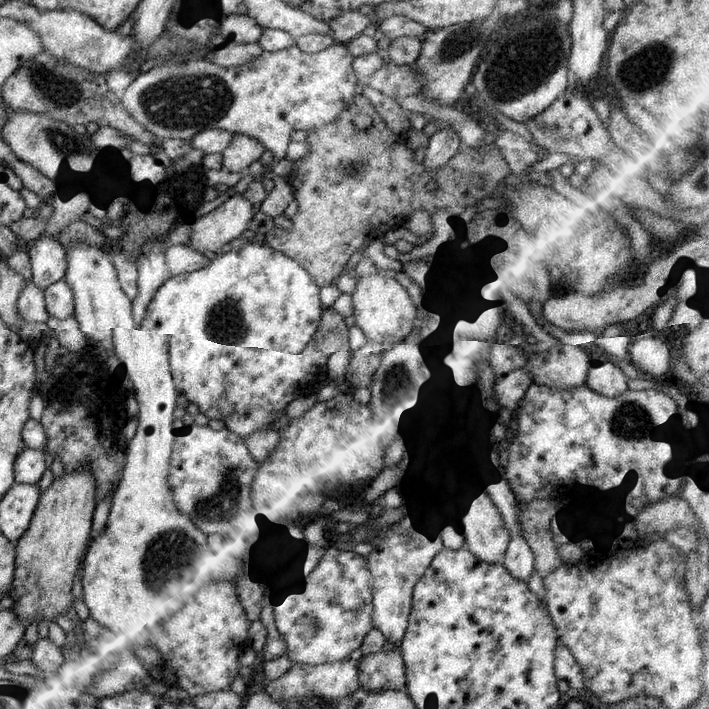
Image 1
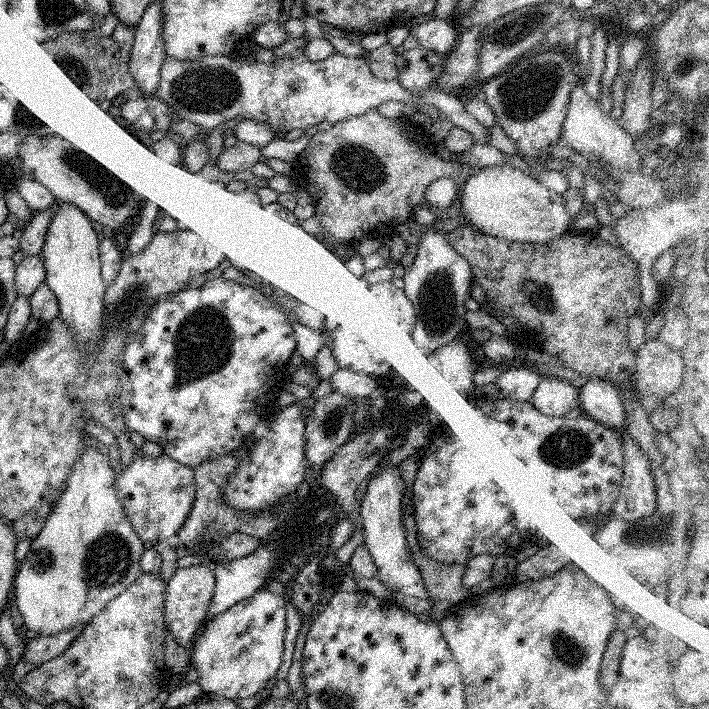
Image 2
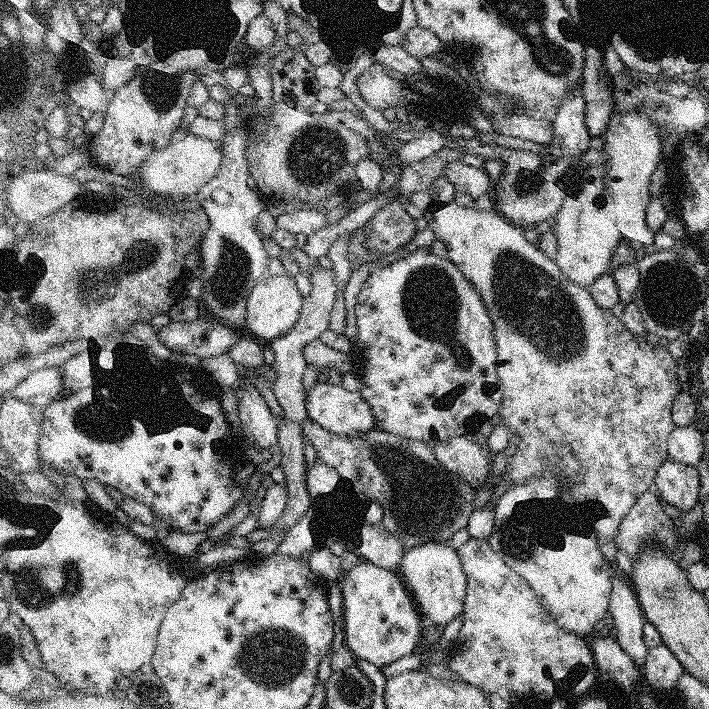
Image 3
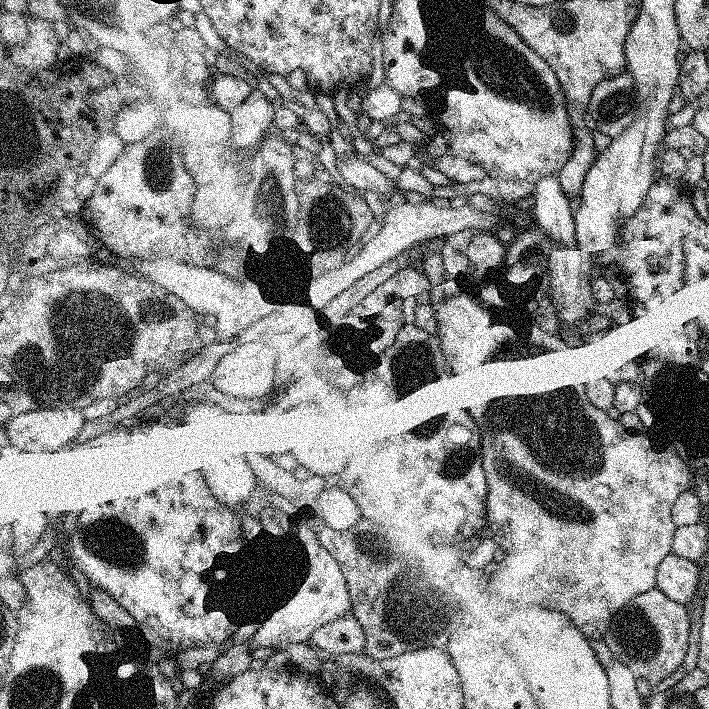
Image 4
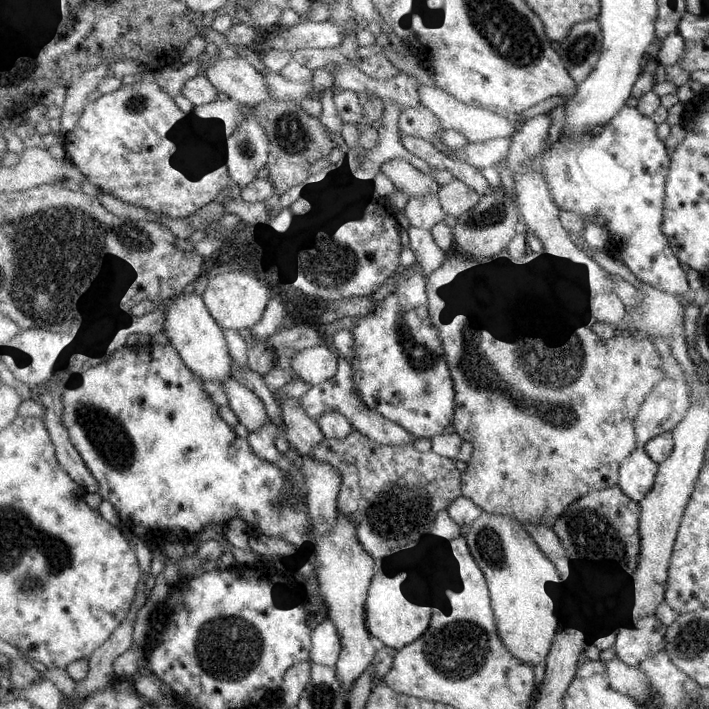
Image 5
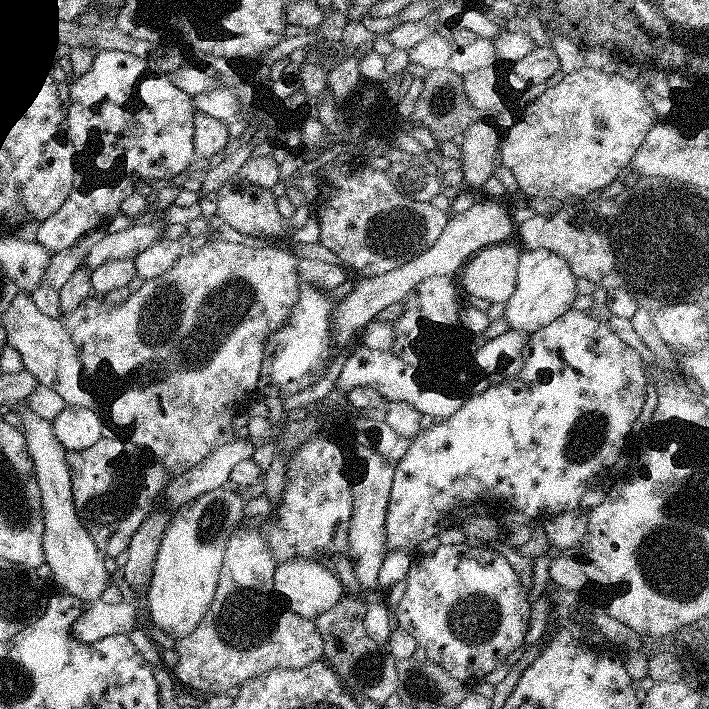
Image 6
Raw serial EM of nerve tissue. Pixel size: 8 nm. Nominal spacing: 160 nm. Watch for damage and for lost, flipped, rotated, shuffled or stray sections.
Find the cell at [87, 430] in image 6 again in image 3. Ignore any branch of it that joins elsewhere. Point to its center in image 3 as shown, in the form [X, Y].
[678, 483]

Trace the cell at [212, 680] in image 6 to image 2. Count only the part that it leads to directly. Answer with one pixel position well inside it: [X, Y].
[118, 664]

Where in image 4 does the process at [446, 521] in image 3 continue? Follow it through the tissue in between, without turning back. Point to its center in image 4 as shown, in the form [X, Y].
[406, 599]

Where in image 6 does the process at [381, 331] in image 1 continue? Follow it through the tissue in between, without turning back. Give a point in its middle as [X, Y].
[490, 274]

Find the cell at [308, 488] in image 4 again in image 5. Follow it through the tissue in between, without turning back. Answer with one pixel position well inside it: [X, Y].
[303, 434]

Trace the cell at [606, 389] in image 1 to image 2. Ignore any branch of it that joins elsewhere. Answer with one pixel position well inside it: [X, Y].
[552, 397]

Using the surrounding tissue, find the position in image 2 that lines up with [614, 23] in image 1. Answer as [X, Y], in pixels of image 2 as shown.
[639, 30]

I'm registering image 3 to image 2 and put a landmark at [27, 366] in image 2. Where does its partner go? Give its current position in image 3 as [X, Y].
[618, 350]

